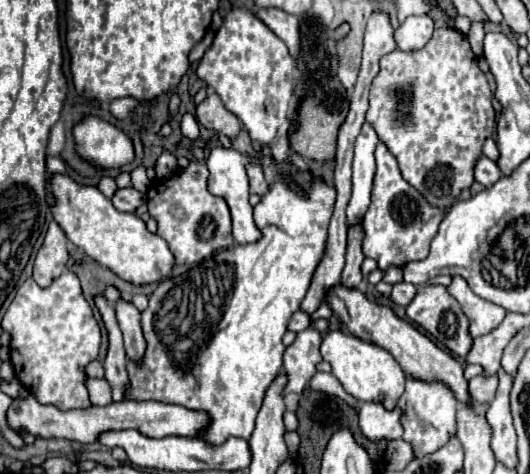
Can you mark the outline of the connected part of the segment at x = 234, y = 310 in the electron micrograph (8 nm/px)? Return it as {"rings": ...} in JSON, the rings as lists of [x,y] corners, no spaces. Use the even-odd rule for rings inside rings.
{"rings":[[[288,136],[278,140],[272,156],[278,162],[274,186],[254,208],[256,226],[262,232],[262,238],[254,244],[244,244],[240,248],[236,244],[216,252],[208,260],[208,270],[204,260],[180,276],[164,278],[150,294],[150,304],[140,318],[148,344],[146,352],[138,362],[128,360],[130,386],[126,388],[126,400],[156,400],[164,404],[180,404],[190,410],[202,408],[208,414],[208,424],[198,432],[198,438],[214,446],[224,444],[224,440],[230,436],[250,438],[262,396],[276,374],[282,370],[282,354],[286,348],[282,344],[282,336],[288,328],[290,316],[300,308],[310,286],[312,272],[324,254],[328,236],[326,230],[334,208],[336,192],[334,188],[328,188],[320,178],[314,182],[306,196],[294,194],[284,184],[286,172],[290,170],[290,164],[286,162]]]}

